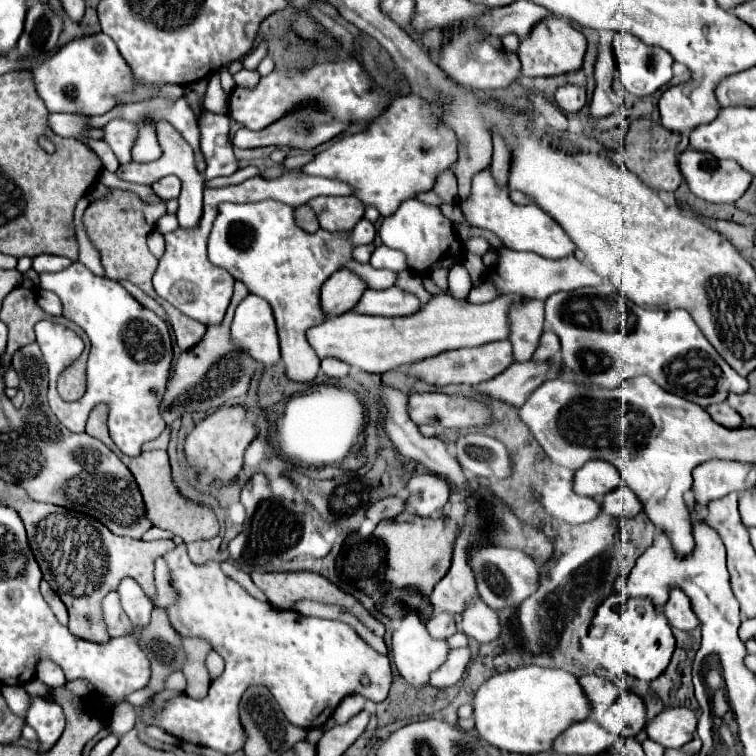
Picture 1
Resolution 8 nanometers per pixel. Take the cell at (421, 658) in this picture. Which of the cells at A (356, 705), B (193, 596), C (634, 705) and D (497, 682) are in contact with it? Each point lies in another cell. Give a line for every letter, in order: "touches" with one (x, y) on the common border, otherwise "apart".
A: apart
B: touches (391, 664)
C: apart
D: apart

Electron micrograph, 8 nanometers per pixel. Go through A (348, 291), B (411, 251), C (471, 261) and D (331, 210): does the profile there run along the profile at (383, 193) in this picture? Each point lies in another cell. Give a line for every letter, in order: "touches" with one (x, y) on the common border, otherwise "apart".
A: apart
B: touches (399, 205)
C: apart
D: touches (359, 199)

